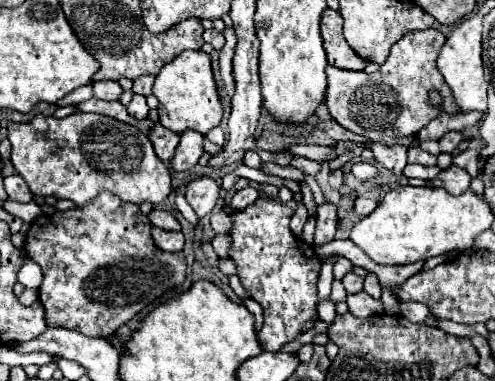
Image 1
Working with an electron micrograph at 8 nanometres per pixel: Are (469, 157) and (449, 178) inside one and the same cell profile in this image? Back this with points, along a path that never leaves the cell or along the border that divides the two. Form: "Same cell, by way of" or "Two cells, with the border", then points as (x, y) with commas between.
Two cells, with the border (453, 164), (456, 167), (461, 167), (462, 169), (464, 169), (464, 171), (467, 171), (470, 174), (470, 177), (472, 178)

